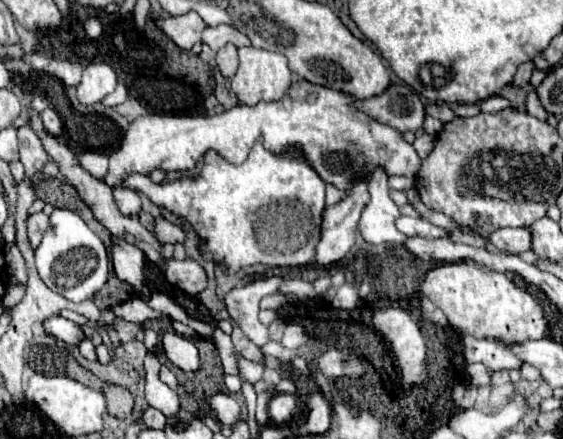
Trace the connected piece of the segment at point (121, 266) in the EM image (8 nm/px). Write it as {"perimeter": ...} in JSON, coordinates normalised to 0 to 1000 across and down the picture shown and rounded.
{"perimeter":[[[199,560],[199,606],[213,638],[249,661],[256,647],[256,574],[242,560]]]}

